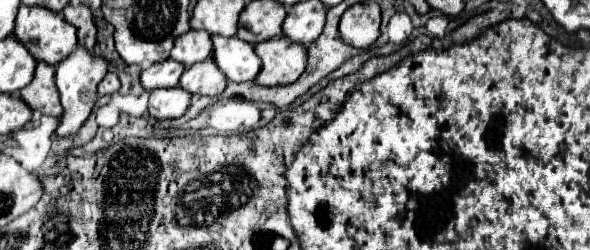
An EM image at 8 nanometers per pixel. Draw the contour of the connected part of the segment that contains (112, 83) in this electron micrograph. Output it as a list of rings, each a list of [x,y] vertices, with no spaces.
[[[108,72],[105,76],[105,80],[100,82],[98,85],[98,93],[100,96],[105,96],[105,94],[113,94],[113,92],[117,92],[119,90],[119,78],[117,78],[117,74],[113,74],[113,72]]]

